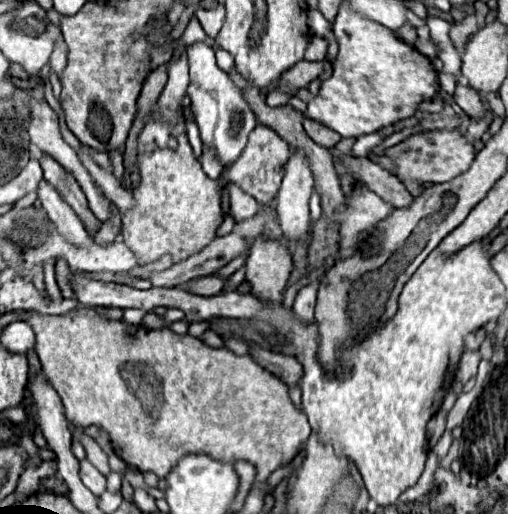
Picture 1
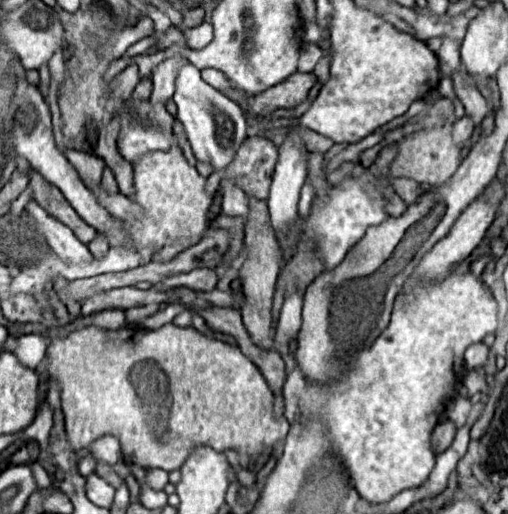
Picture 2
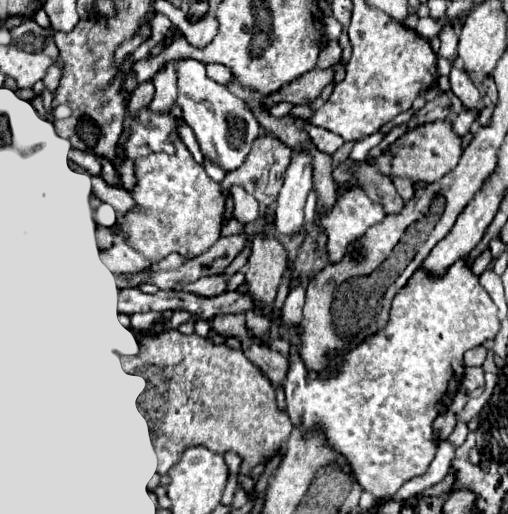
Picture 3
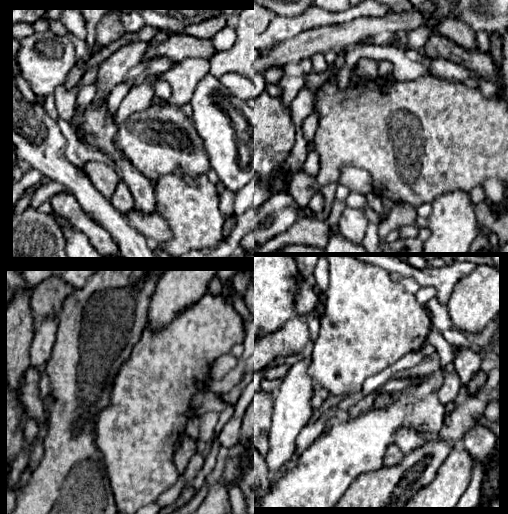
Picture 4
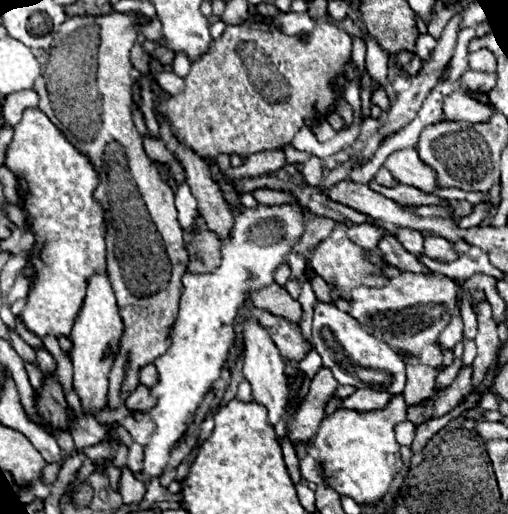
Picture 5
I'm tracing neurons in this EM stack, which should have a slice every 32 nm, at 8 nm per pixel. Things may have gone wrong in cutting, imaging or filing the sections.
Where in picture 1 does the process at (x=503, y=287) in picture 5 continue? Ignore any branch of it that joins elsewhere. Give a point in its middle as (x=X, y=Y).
(x=59, y=58)

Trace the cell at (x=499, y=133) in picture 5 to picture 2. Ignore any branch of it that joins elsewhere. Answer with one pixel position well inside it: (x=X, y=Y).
(x=15, y=241)

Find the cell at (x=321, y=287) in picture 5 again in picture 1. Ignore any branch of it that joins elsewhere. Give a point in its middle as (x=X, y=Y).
(x=262, y=164)

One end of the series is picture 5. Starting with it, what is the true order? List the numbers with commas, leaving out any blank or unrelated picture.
5, 4, 2, 3, 1

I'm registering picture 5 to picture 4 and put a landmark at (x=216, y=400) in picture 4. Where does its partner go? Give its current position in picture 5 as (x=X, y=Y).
(x=8, y=251)

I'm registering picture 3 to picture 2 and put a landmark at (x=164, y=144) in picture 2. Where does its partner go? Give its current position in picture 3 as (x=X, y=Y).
(x=171, y=148)

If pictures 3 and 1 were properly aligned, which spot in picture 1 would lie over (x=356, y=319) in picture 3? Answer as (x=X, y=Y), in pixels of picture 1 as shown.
(x=368, y=314)

